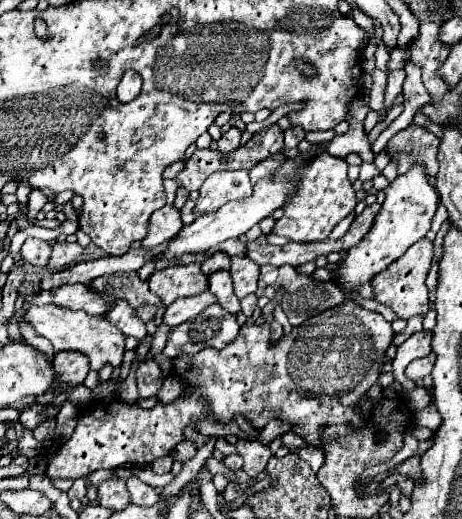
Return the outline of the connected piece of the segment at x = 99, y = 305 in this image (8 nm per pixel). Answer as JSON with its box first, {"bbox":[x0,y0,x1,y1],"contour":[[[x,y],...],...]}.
{"bbox":[30,284,108,316],"contour":[[[68,284],[68,288],[56,288],[52,292],[40,292],[30,304],[58,304],[72,310],[84,310],[96,316],[108,312],[108,304],[100,300],[100,294],[92,292],[84,284]]]}

